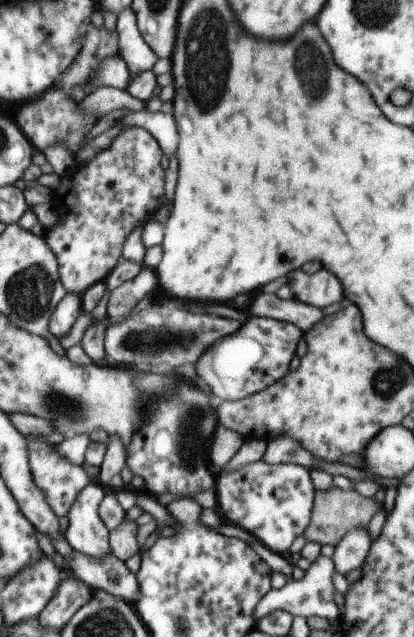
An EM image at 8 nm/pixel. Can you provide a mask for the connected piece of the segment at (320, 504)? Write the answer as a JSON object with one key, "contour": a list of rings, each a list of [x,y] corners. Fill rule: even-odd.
{"contour":[[[330,487],[326,491],[314,489],[311,518],[302,535],[307,541],[335,546],[336,542],[341,541],[343,534],[347,534],[348,530],[367,526],[369,519],[380,508],[383,508],[383,504],[376,503],[372,498],[361,496],[354,488],[341,490],[337,487]]]}

